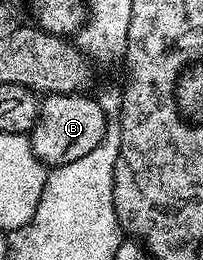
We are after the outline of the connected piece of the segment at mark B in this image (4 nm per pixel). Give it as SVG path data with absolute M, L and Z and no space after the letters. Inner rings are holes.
M87 93L49 95L40 102L39 120L29 132L29 138L33 153L48 168L69 165L69 161L77 161L80 157L85 157L85 153L97 149L97 145L101 145L108 117L101 109L98 98L90 99L89 96Z

